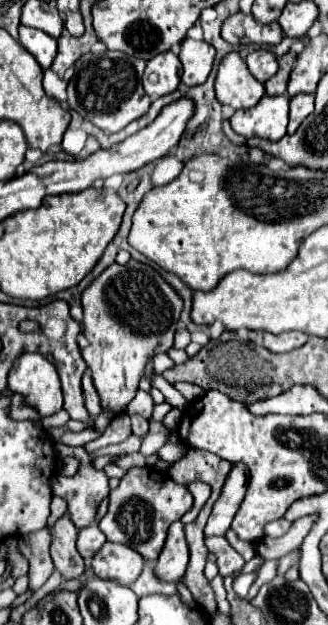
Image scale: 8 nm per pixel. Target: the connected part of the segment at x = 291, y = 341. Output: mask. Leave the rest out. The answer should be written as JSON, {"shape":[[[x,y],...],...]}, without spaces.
{"shape":[[[288,331],[281,335],[271,335],[271,333],[263,333],[263,345],[273,351],[273,353],[287,353],[293,351],[301,345],[305,345],[309,339],[309,335],[301,333],[301,331]]]}

